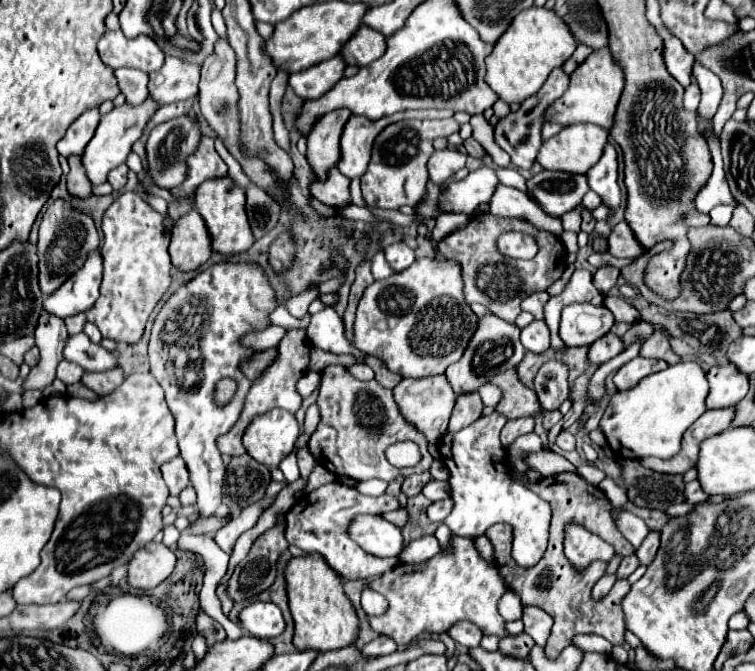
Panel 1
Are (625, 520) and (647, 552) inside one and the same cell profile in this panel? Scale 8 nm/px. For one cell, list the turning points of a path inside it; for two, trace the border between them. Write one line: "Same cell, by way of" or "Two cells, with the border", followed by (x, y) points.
Two cells, with the border (635, 550), (638, 550), (640, 548), (640, 545), (642, 545), (644, 539), (648, 536), (649, 530)

